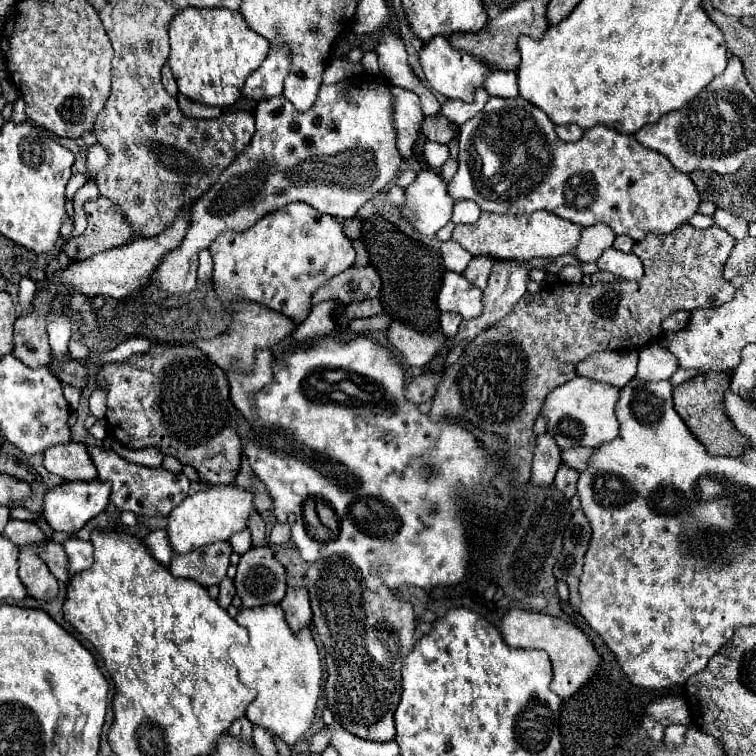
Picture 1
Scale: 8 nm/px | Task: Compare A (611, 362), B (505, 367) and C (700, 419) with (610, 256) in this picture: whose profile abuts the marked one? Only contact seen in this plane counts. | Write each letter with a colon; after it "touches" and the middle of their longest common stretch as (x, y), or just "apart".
A: apart
B: touches (642, 267)
C: apart

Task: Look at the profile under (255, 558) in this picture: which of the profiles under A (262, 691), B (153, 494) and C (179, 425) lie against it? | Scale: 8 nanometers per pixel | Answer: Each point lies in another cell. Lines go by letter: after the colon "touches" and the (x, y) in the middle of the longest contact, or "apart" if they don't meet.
A: touches (259, 605)
B: apart
C: apart

